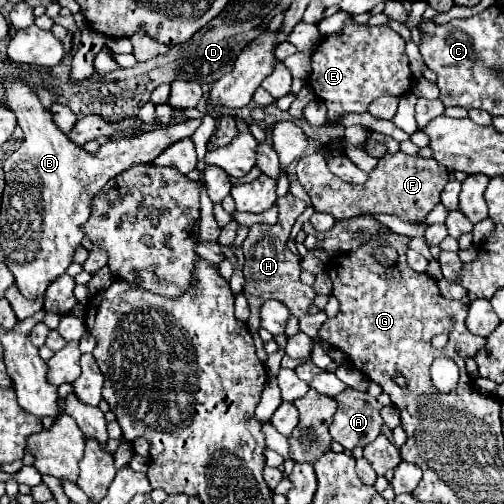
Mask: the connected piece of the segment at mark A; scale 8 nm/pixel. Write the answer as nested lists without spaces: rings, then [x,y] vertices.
[[[348,388],[344,394],[336,396],[336,402],[338,410],[334,414],[334,422],[330,424],[330,434],[344,448],[364,448],[380,434],[384,424],[380,416],[382,404],[368,392],[362,394]]]

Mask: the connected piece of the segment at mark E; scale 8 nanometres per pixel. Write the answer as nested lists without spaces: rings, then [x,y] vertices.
[[[348,18],[342,34],[324,38],[312,56],[310,86],[326,102],[328,122],[332,124],[338,122],[340,114],[366,112],[368,104],[380,96],[406,94],[410,84],[412,72],[408,68],[404,38],[396,34],[388,24],[366,26],[354,24]]]

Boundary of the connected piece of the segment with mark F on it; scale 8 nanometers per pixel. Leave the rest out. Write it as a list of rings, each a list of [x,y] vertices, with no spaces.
[[[314,152],[302,156],[296,164],[296,174],[304,190],[308,192],[312,206],[316,212],[332,214],[336,220],[360,216],[360,214],[392,214],[404,222],[424,222],[430,210],[440,202],[440,192],[448,182],[448,170],[434,162],[434,158],[420,158],[420,156],[406,156],[398,154],[384,154],[378,158],[376,168],[370,172],[370,178],[364,186],[346,184],[328,168],[328,152]]]

